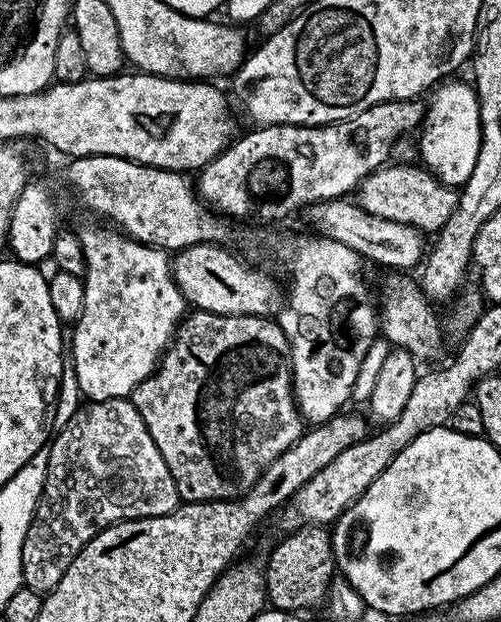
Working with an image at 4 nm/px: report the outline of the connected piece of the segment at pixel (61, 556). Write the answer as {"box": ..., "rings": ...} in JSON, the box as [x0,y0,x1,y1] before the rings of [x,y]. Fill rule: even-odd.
{"box":[22,398,180,593],"rings":[[[127,398],[85,402],[74,413],[74,417],[70,417],[66,426],[55,432],[48,447],[44,491],[40,494],[30,529],[26,529],[26,541],[22,545],[24,586],[41,593],[53,591],[58,581],[62,581],[62,573],[66,573],[76,554],[99,531],[113,527],[123,519],[165,515],[175,511],[180,502],[174,477],[170,477],[170,469],[166,461],[162,461],[162,453],[158,453],[158,445],[154,445],[154,437],[150,437],[142,417],[138,417],[138,409],[134,409]]]}

